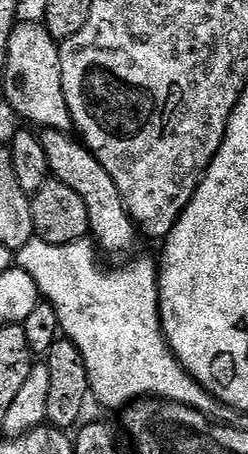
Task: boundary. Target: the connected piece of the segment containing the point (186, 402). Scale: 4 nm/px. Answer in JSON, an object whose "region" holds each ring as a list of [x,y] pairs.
{"region":[[[33,239],[27,242],[26,245],[24,245],[19,252],[16,253],[16,264],[17,267],[22,268],[24,271],[27,271],[28,274],[32,276],[32,279],[34,282],[36,282],[36,286],[38,287],[39,294],[41,296],[41,299],[45,301],[45,303],[51,304],[54,309],[56,310],[56,318],[58,319],[58,326],[61,332],[61,335],[65,337],[65,339],[71,340],[73,344],[76,346],[76,350],[80,350],[80,354],[84,354],[84,366],[88,366],[88,382],[90,383],[90,391],[92,393],[93,399],[98,399],[100,403],[103,404],[106,408],[118,408],[117,410],[125,409],[127,406],[134,403],[135,400],[140,400],[143,398],[153,398],[155,400],[167,400],[168,402],[176,402],[177,404],[183,404],[184,406],[188,408],[194,408],[197,412],[202,412],[203,415],[211,417],[211,418],[217,418],[219,421],[226,422],[229,421],[229,416],[232,416],[231,409],[221,405],[218,403],[218,400],[215,398],[215,396],[211,396],[210,393],[204,391],[199,384],[196,382],[196,378],[192,378],[192,374],[188,374],[188,370],[184,370],[184,366],[182,363],[174,356],[174,351],[170,349],[170,343],[166,341],[166,336],[162,332],[162,312],[160,309],[158,309],[158,273],[160,271],[159,265],[157,263],[154,264],[152,261],[149,260],[148,257],[142,256],[139,258],[139,260],[130,260],[127,259],[125,262],[127,264],[122,264],[119,266],[119,268],[105,268],[104,265],[101,264],[100,261],[98,261],[98,256],[100,257],[100,252],[97,247],[89,239],[85,240],[77,240],[74,244],[49,244],[48,242],[44,242],[40,239]]]}

